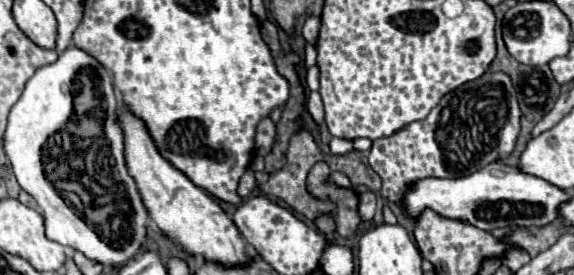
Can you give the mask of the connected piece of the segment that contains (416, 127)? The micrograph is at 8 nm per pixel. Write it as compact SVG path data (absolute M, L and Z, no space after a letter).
M487 72L481 78L445 94L423 122L411 122L393 136L379 138L371 146L369 164L381 176L381 196L399 202L401 192L419 178L467 176L497 158L507 158L519 134L517 92L503 72Z

